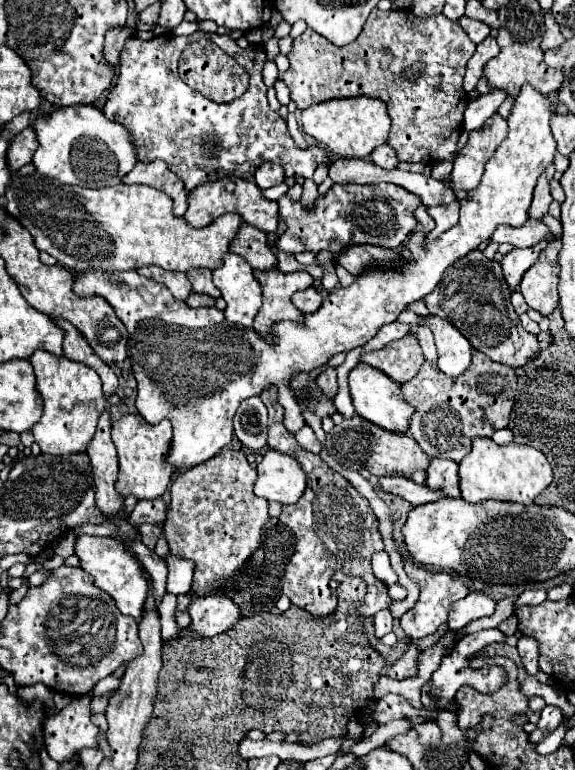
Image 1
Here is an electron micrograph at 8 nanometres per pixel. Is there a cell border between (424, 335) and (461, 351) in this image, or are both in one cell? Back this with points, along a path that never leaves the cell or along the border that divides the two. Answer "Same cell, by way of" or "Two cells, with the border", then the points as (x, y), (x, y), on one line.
Two cells, with the border (414, 327), (425, 326), (432, 331), (432, 336), (434, 337), (434, 342), (437, 348), (438, 355), (438, 358), (436, 360), (436, 366)

